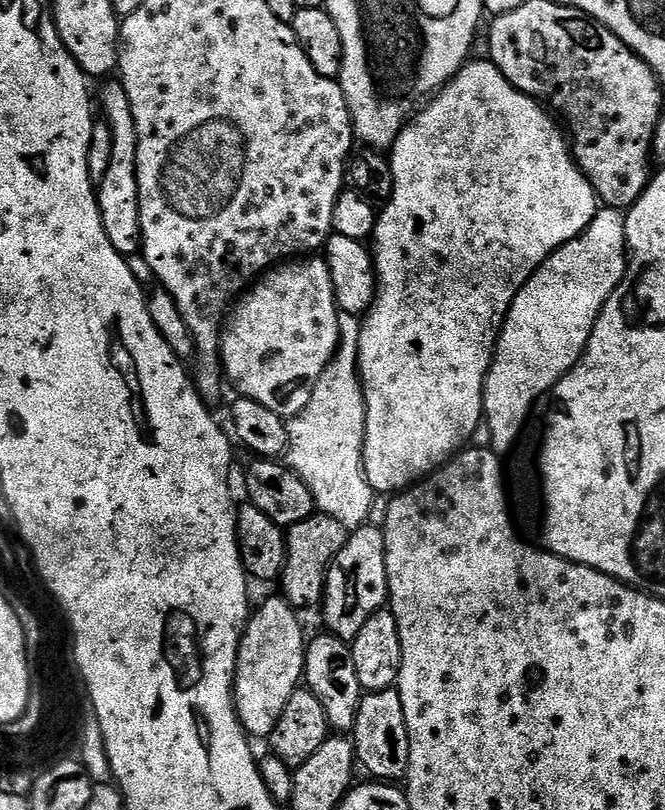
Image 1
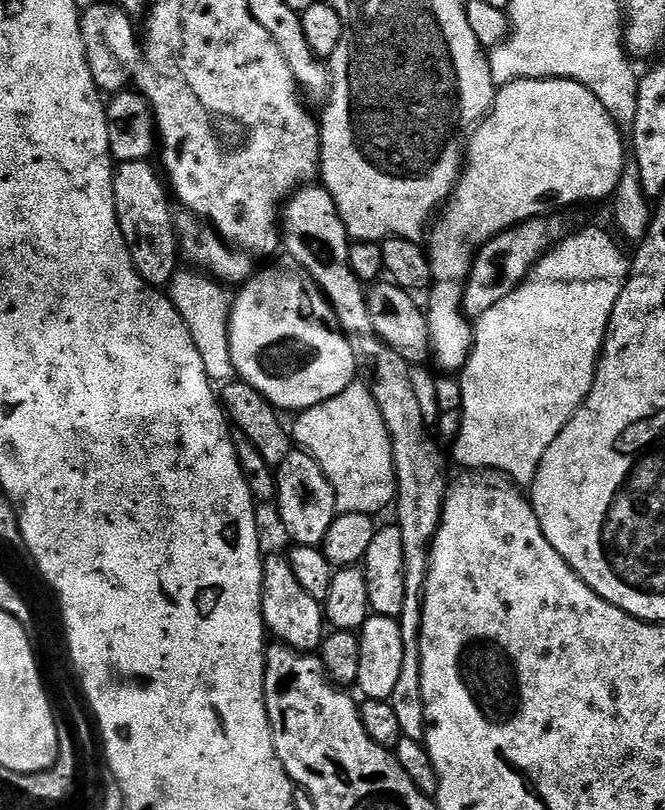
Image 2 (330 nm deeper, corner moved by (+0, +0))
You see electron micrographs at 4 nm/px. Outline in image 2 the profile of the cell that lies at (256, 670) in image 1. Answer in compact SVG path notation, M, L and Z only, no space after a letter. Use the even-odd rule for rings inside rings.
M269 555L264 561L262 614L264 627L270 633L271 639L273 636L274 639L281 640L276 642L296 654L315 653L326 635L326 621L321 605L298 586L291 565L285 557L283 560L280 556Z

